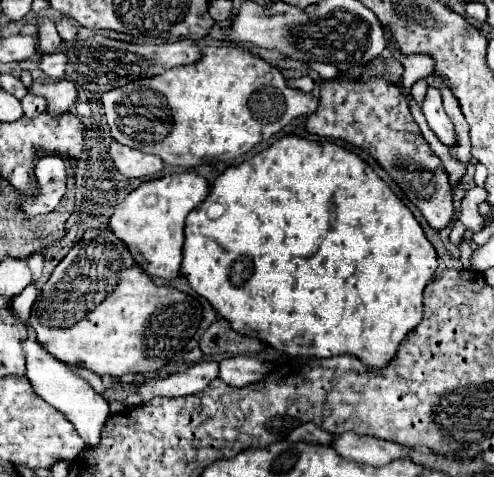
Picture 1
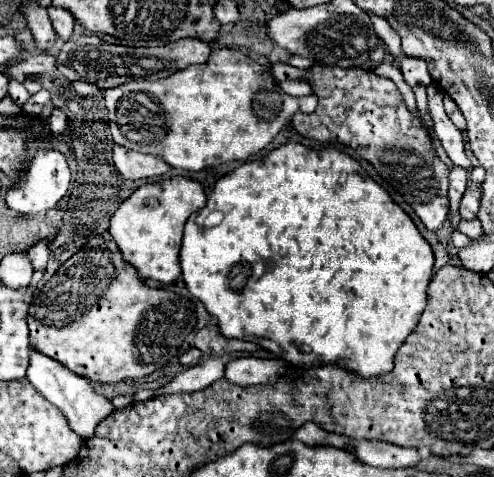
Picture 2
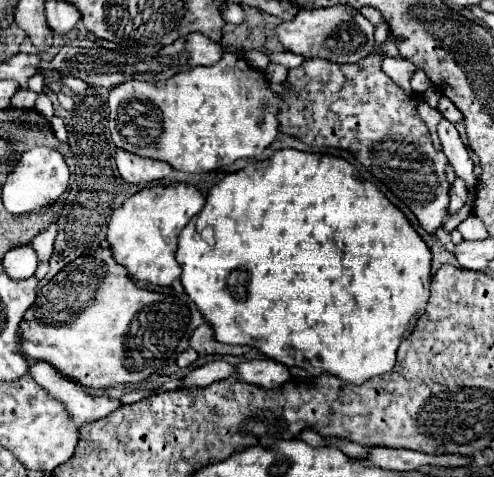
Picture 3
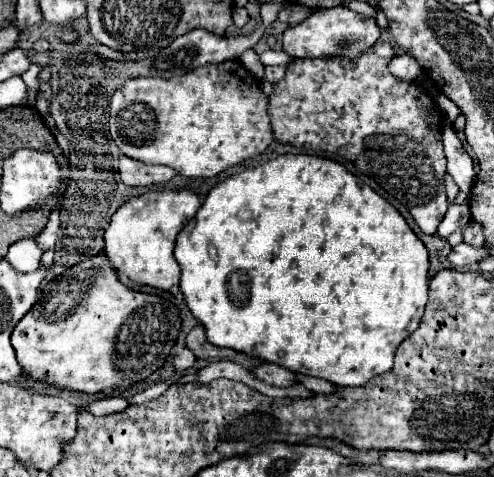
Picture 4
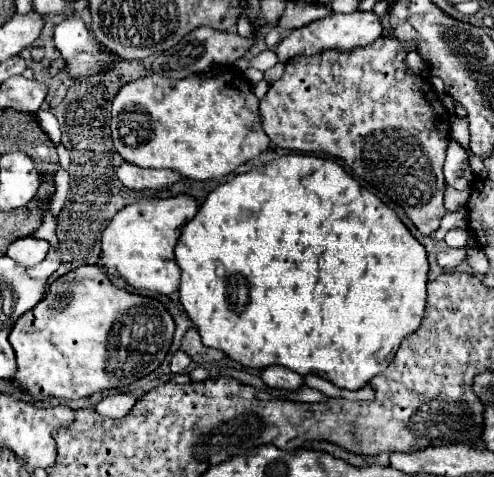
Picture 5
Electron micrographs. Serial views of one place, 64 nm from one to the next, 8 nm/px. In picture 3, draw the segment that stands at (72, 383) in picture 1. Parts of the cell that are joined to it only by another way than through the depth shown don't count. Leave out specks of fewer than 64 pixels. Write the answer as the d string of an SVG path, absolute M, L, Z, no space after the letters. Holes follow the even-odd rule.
M44 360L32 362L28 372L40 388L44 388L52 398L64 404L76 428L96 422L120 406L120 400L108 396L92 396L86 386L64 376Z

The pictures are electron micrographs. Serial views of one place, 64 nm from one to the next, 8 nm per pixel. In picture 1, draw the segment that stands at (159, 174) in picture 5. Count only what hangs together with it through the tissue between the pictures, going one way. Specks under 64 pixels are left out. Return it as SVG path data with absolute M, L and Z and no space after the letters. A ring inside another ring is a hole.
M112 142L110 146L110 156L116 164L116 168L126 176L126 178L142 178L142 176L150 176L156 174L164 168L164 162L154 156L154 154L144 154L140 150L128 148L120 142Z

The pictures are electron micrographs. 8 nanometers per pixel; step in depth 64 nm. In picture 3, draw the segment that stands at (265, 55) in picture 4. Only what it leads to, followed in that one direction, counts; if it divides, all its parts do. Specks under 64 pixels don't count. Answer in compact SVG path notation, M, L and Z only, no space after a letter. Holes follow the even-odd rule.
M290 52L272 54L272 56L270 56L270 60L272 60L272 62L282 64L282 66L286 66L286 68L298 68L298 66L302 66L302 64L306 62L306 58L304 58L304 56L300 56L300 54L290 54Z

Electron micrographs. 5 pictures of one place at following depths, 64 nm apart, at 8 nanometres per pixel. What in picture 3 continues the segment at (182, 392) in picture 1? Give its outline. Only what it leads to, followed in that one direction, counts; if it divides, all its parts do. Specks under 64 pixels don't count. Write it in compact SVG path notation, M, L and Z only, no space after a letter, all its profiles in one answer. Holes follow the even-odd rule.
M212 360L200 368L194 368L190 374L186 374L180 382L180 388L204 388L210 386L216 380L228 378L234 374L234 366L224 362L224 360Z

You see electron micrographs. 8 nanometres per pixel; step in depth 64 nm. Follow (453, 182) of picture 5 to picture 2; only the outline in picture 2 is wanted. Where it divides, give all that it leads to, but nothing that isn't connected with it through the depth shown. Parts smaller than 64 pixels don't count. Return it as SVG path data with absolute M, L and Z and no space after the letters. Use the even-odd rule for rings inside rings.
M430 84L428 86L428 114L434 122L434 132L442 144L442 148L446 150L448 158L456 166L470 168L470 160L464 154L464 138L462 138L460 130L446 116L444 108L442 108L442 98L444 98L442 88L438 84Z

